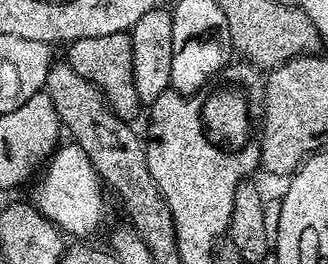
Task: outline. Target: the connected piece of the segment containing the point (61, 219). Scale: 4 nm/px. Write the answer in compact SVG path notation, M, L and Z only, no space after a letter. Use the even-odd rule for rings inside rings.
M68 142L65 148L64 146L65 144L56 148L43 169L44 177L36 184L34 207L69 237L88 238L91 232L99 230L100 223L104 220L106 188L88 154L75 142Z

